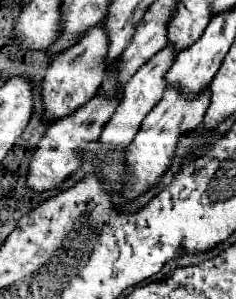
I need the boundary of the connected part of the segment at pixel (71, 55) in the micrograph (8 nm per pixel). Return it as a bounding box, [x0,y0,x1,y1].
[44,22,108,120]

